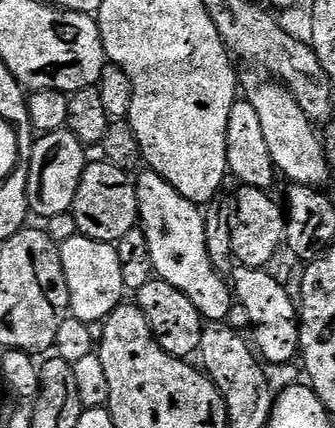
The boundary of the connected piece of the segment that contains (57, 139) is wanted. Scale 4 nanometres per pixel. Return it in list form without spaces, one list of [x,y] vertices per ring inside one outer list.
[[[68,130],[39,135],[34,142],[34,153],[28,158],[28,186],[26,203],[29,211],[41,218],[64,214],[74,207],[76,190],[80,190],[80,178],[88,163],[87,145],[81,144]]]

